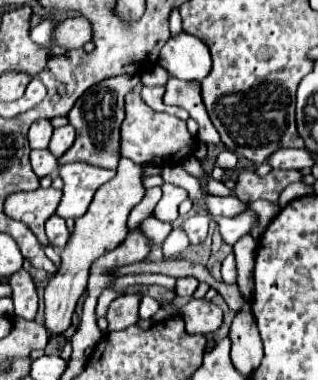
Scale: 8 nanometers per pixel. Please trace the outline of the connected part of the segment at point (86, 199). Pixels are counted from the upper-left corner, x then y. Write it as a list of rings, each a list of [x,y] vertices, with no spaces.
[[[68,163],[60,165],[60,177],[64,181],[64,189],[56,213],[64,219],[78,219],[86,213],[98,187],[102,187],[106,181],[114,177],[114,171],[94,167],[88,163]]]

